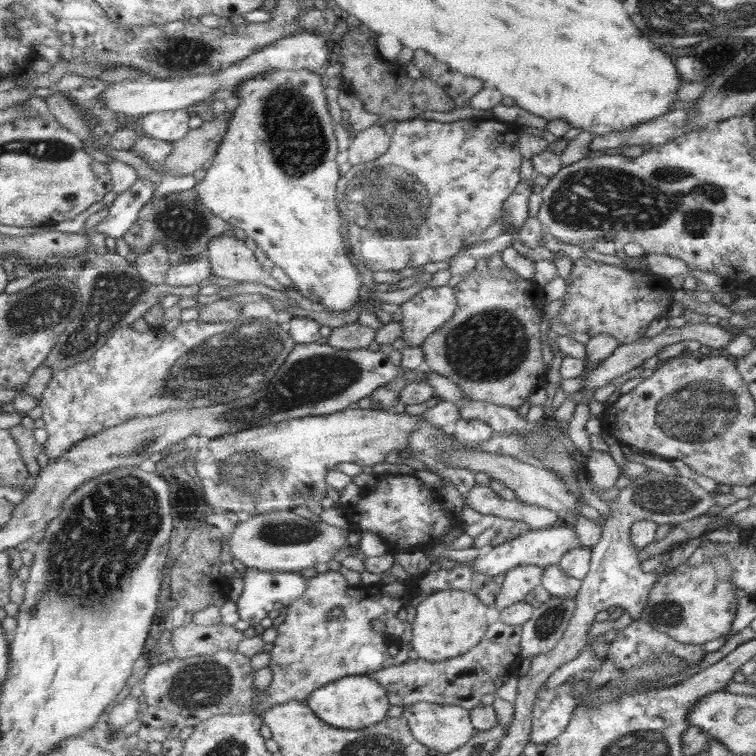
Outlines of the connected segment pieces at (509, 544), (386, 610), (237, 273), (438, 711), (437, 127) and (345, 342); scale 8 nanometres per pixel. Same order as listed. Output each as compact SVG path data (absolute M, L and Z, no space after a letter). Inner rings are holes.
M571 523L557 528L533 529L515 539L497 545L488 554L469 561L469 564L473 570L477 570L485 576L499 576L499 574L505 574L505 572L517 568L545 568L547 565L558 563L565 552L573 547L579 547L579 545L581 545L580 541L577 540Z
M326 571L316 573L308 578L309 586L304 596L285 609L284 621L275 628L278 637L274 640L274 647L270 650L270 669L273 672L271 684L265 689L263 697L255 705L254 713L263 716L267 710L271 710L277 704L285 704L291 700L306 701L309 696L327 684L340 680L345 676L373 675L375 672L404 663L412 662L420 658L419 652L413 647L414 632L407 622L397 620L397 612L405 608L416 594L421 592L415 585L415 576L410 575L406 579L396 579L386 585L364 585L351 587L346 584L343 574L339 571ZM335 608L340 608L342 614L331 616ZM377 620L385 623L385 632L377 632Z
M219 235L213 237L209 241L209 250L205 254L211 264L212 273L222 278L231 278L231 280L239 281L240 283L261 283L272 289L282 290L281 284L266 272L261 264L256 260L253 249L246 240L239 240L236 237Z
M431 702L409 704L403 708L402 716L409 719L409 727L417 740L439 753L449 754L459 750L461 746L474 743L478 737L477 730L472 723L472 711L461 705Z
M497 118L493 119L468 119L456 122L435 122L435 120L413 119L397 122L391 132L392 144L389 151L377 160L352 166L337 186L338 208L345 220L345 235L348 235L351 254L365 265L366 268L375 271L400 271L407 267L422 267L434 262L449 261L462 250L474 246L480 242L481 234L496 222L501 215L503 204L509 196L520 186L521 183L521 152L519 152L519 128L516 124L505 123Z
M354 322L345 326L332 328L327 336L329 346L339 349L359 349L369 348L373 342L377 331L371 326L363 326L359 322Z

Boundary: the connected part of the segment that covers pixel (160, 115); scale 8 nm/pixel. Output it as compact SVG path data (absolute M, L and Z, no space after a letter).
M187 109L152 112L140 118L140 124L148 136L171 144L188 136L191 111Z

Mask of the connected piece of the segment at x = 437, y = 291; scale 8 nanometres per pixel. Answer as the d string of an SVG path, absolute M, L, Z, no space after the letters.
M444 285L440 287L425 287L413 295L411 299L400 304L402 312L402 335L401 337L409 347L421 347L427 340L427 336L433 335L443 324L447 324L453 318L457 310L457 297L453 287Z

